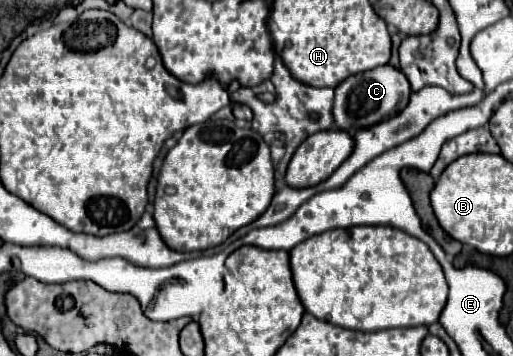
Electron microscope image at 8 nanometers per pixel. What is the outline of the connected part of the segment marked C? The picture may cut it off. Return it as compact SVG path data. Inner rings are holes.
M391 65L375 67L373 71L363 71L361 75L351 75L349 79L345 79L345 83L339 83L335 87L335 103L333 103L335 127L355 133L361 127L371 127L379 121L385 121L409 103L409 95L411 87L407 77Z

